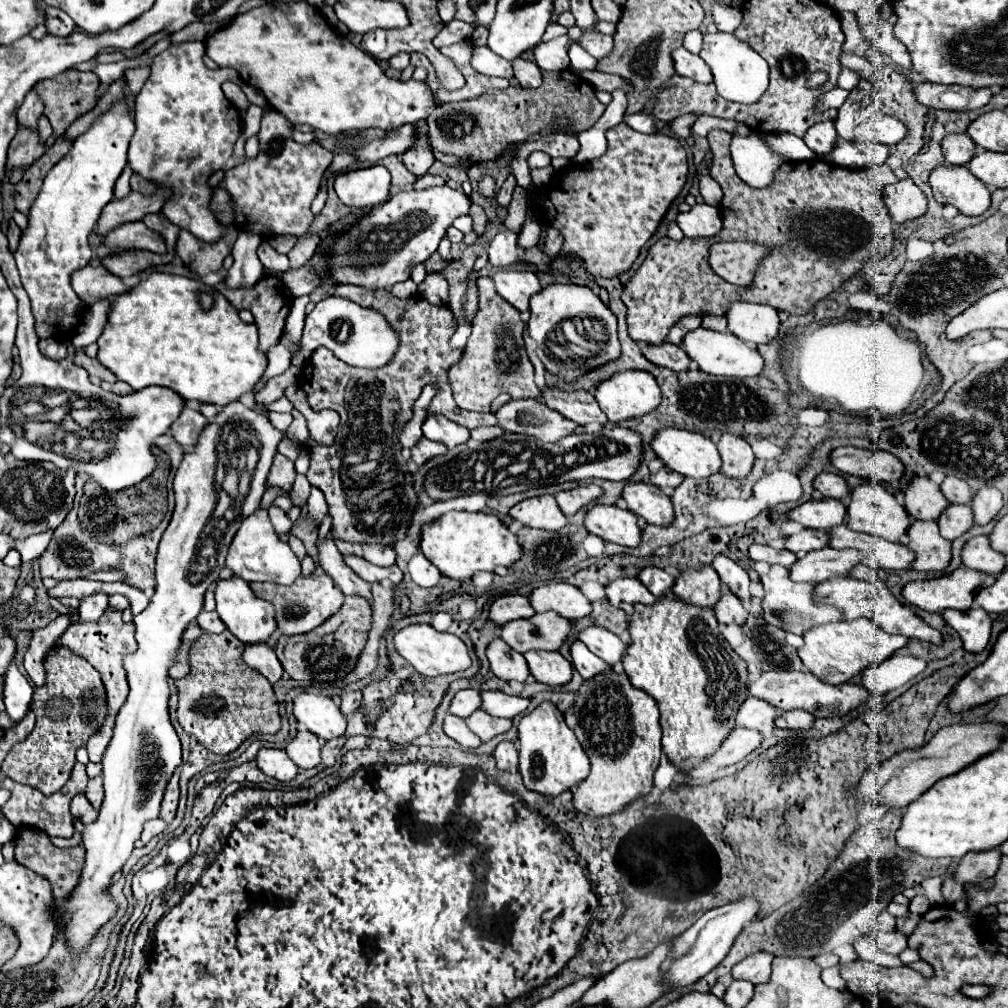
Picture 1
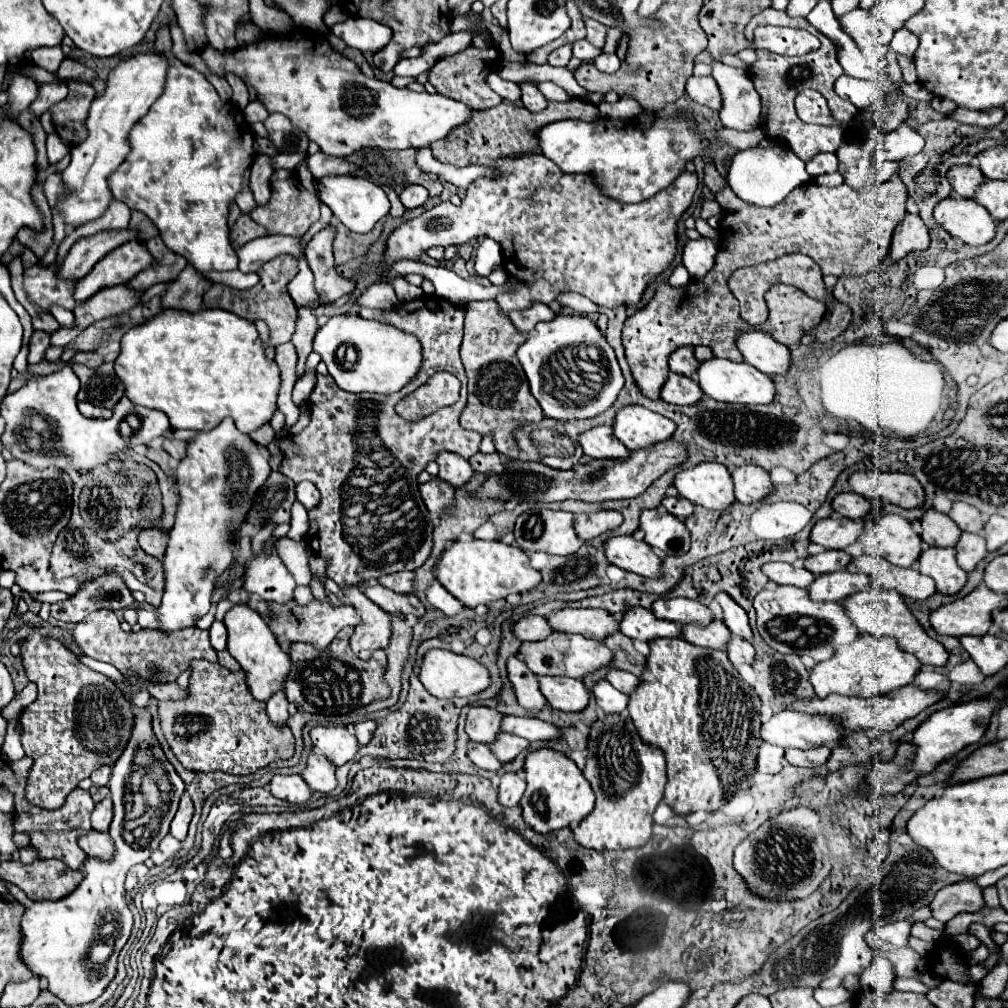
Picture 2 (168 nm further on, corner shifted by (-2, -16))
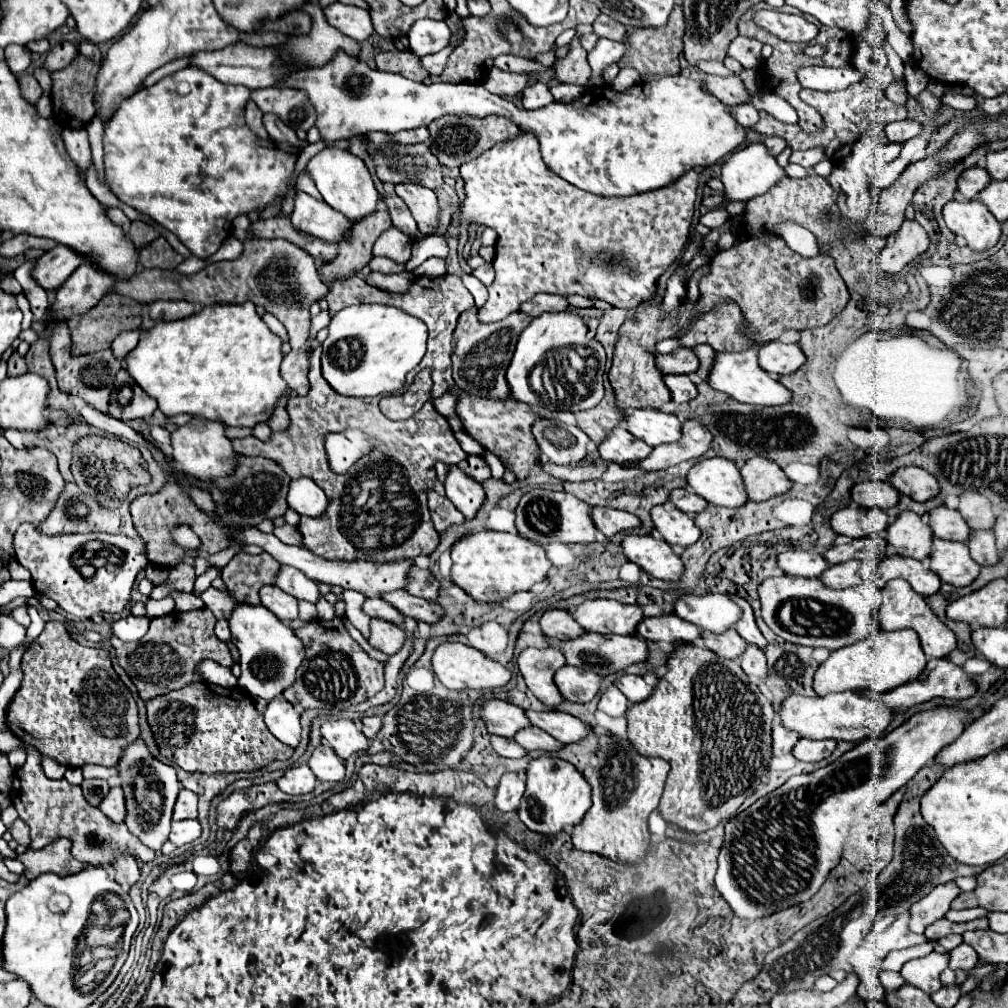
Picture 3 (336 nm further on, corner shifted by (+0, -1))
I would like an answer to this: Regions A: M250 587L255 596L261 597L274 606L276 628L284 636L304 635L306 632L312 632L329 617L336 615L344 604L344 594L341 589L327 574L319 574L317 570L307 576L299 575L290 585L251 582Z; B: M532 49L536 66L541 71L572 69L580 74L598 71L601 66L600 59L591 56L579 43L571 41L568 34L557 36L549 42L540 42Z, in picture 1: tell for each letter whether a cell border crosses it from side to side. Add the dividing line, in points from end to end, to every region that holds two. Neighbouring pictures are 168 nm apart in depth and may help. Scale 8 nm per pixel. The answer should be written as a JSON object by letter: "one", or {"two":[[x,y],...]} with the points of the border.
{"A":"one","B":{"two":[[573,42],[567,50],[570,68]]}}

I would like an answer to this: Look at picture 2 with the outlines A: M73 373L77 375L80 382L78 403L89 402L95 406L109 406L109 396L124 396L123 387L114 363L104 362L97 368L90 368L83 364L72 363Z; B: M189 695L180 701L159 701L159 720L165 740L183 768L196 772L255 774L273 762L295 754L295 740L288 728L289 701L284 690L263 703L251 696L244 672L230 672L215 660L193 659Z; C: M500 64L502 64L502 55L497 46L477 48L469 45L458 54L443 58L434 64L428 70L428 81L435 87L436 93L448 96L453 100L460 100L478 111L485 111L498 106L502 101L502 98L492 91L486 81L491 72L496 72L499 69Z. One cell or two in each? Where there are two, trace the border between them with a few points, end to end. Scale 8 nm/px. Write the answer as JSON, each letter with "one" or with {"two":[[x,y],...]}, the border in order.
{"A":"one","B":{"two":[[266,703],[265,712],[268,719],[278,726],[286,726]]},"C":"one"}

